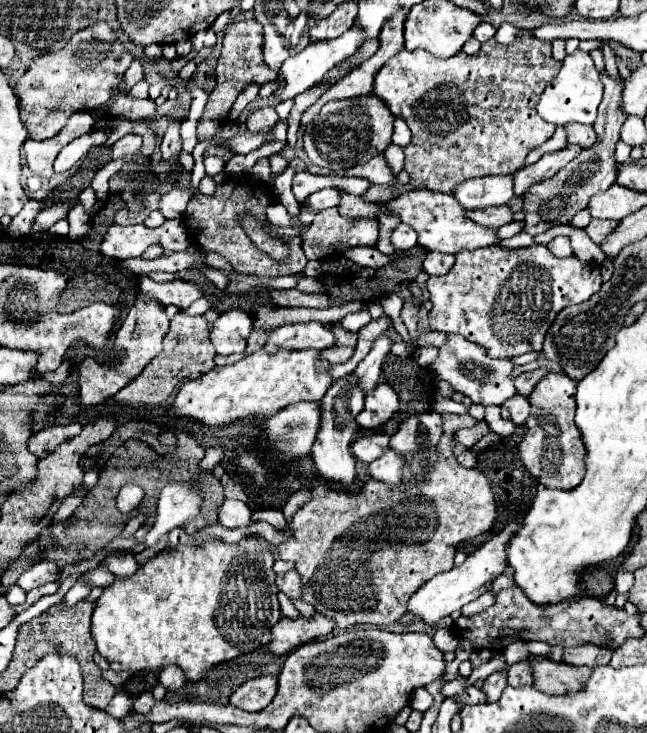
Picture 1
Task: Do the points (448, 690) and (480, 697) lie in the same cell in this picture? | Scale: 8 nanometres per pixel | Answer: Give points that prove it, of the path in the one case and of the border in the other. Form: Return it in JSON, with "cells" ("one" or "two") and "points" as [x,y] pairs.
{"cells":"two","points":[[455,697],[455,695],[459,695],[468,687]]}

